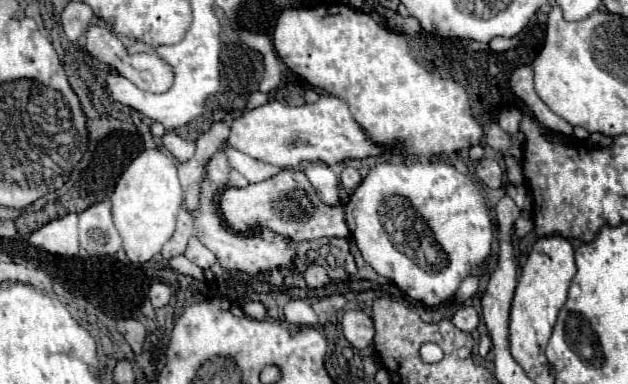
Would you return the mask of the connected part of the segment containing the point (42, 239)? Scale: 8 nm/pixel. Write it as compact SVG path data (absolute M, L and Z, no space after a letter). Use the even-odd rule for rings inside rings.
M69 212L57 220L43 224L33 230L29 242L35 248L43 248L51 254L59 256L75 256L79 252L79 236L77 236L77 214Z

